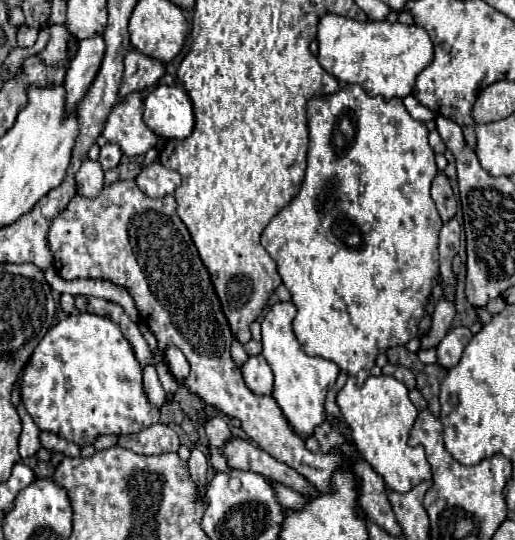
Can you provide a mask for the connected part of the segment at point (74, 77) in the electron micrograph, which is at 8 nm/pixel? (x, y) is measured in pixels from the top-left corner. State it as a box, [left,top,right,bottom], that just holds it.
[65,36,105,116]

